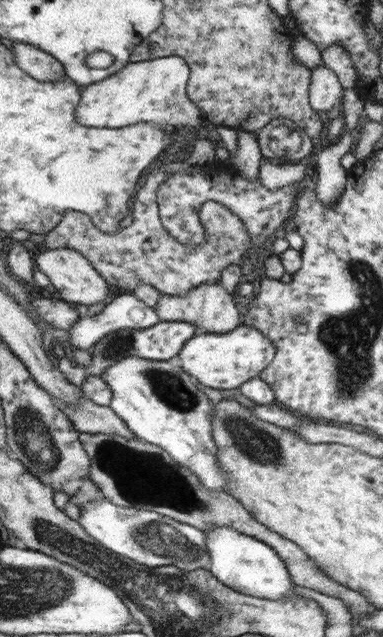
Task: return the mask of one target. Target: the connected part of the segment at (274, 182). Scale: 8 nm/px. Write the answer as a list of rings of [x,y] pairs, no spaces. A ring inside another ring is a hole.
[[[266,158],[260,162],[259,181],[268,189],[278,189],[288,184],[300,182],[306,175],[306,166],[296,164],[274,165]]]

